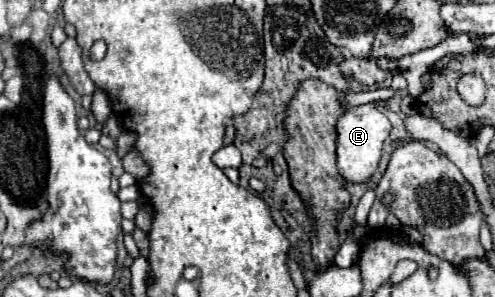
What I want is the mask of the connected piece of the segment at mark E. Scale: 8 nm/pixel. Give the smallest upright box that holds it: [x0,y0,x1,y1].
[336,105,392,183]

